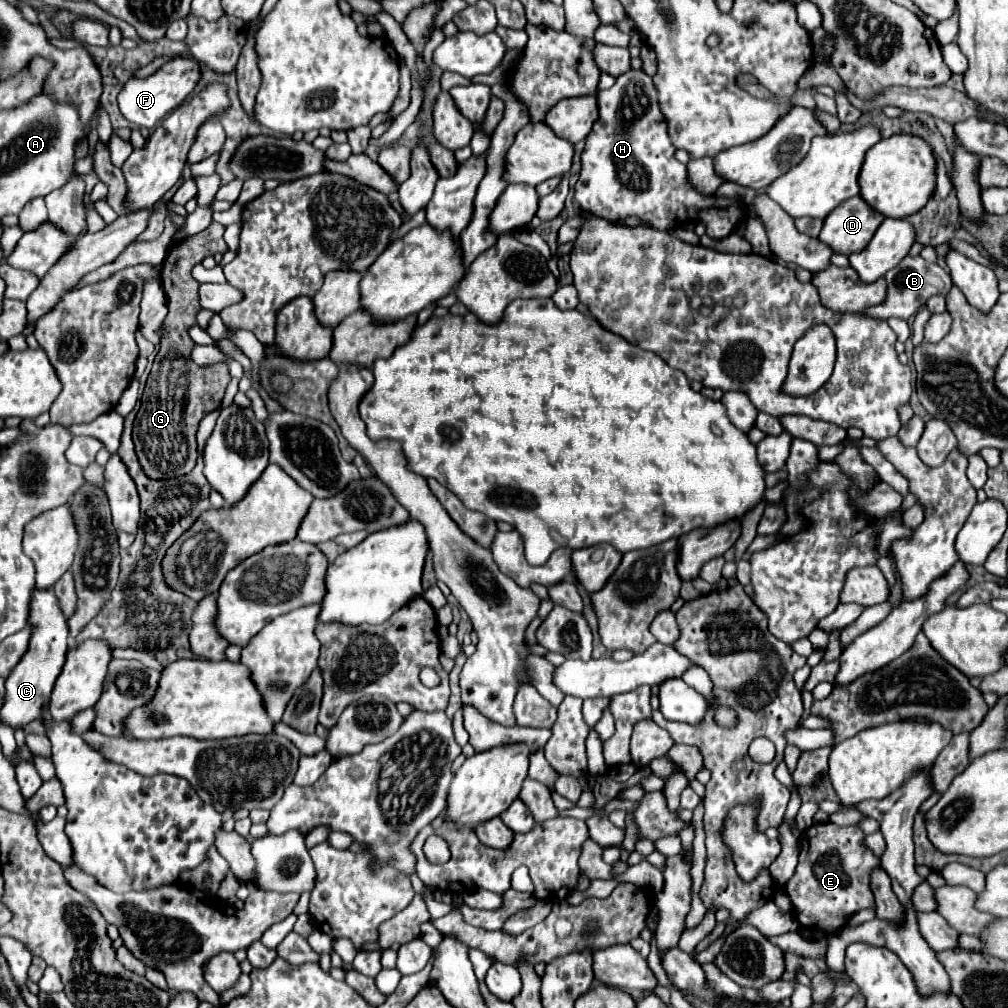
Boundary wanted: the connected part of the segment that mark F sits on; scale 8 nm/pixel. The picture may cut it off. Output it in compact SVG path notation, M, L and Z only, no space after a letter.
M189 57L171 59L169 63L165 63L163 67L159 67L153 75L149 75L145 79L133 77L131 81L127 81L117 97L119 109L137 127L153 129L157 125L157 121L163 119L165 113L169 113L171 109L185 103L185 99L193 93L199 79L201 79L201 67L195 59L189 59Z

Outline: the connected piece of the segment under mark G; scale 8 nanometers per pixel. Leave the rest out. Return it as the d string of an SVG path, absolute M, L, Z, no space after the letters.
M211 223L205 231L185 237L183 241L171 245L163 265L159 283L167 297L169 313L163 323L163 335L159 343L159 351L155 355L151 373L147 377L145 391L141 395L141 407L133 425L133 443L143 471L151 479L179 479L195 467L197 459L197 427L203 415L213 411L231 381L227 363L215 363L209 367L199 367L191 351L195 347L189 337L189 329L197 325L199 305L199 283L193 279L191 269L201 263L205 257L213 257L215 253L227 253L227 243L223 239L225 225Z

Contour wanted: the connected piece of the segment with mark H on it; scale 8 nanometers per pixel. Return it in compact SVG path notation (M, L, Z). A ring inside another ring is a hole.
M631 69L617 77L617 83L597 93L599 119L595 121L591 133L585 139L585 149L581 153L581 175L575 185L575 205L583 211L591 211L607 221L621 223L629 217L637 217L647 227L655 227L657 231L671 231L691 221L701 221L707 227L707 235L711 239L725 239L747 219L747 205L743 201L735 201L729 197L709 195L695 189L689 181L687 165L675 159L675 147L671 145L667 133L667 119L659 109L659 93L655 93L653 77L649 77L643 69Z

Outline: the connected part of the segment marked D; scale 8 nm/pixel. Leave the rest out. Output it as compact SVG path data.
M851 197L825 217L819 241L829 245L833 253L851 255L871 241L883 219L861 197Z

